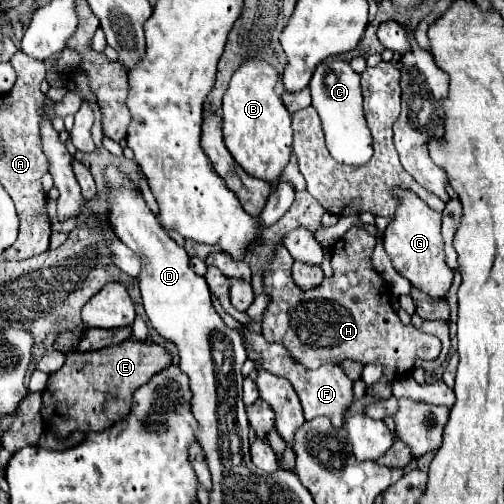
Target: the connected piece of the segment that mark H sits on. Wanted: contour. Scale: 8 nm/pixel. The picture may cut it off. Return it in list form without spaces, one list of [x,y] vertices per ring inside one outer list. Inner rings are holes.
[[[362,226],[350,228],[336,242],[332,254],[334,274],[330,278],[324,278],[322,284],[312,290],[302,290],[294,284],[294,278],[290,276],[294,258],[282,244],[278,244],[274,250],[274,258],[270,260],[270,266],[264,272],[264,292],[272,296],[272,302],[268,304],[262,318],[262,336],[268,342],[282,342],[290,352],[290,356],[304,368],[318,368],[322,364],[340,364],[346,358],[358,360],[362,364],[370,362],[384,364],[386,366],[384,380],[368,388],[368,394],[390,398],[392,380],[412,370],[416,358],[422,360],[438,358],[442,344],[432,334],[418,330],[412,322],[402,324],[398,314],[394,314],[390,306],[390,290],[370,264],[374,242],[376,238]],[[280,302],[286,302],[290,310],[282,312],[278,306]]]

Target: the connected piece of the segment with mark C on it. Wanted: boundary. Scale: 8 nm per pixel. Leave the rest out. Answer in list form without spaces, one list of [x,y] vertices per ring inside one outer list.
[[[324,60],[316,66],[316,72],[310,80],[310,92],[312,92],[312,106],[316,108],[324,126],[326,146],[330,154],[344,164],[368,162],[372,156],[372,136],[366,126],[362,110],[360,74],[356,74],[348,62]]]

